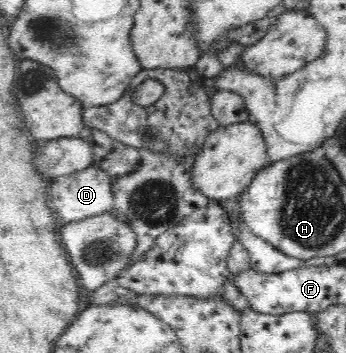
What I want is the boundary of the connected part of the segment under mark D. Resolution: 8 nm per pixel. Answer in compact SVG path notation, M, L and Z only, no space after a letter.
M94 164L83 171L75 174L64 175L63 178L56 178L54 183L50 185L50 201L52 201L52 209L56 211L56 231L60 231L66 223L80 221L95 217L114 213L114 196L112 193L112 181L106 171Z

